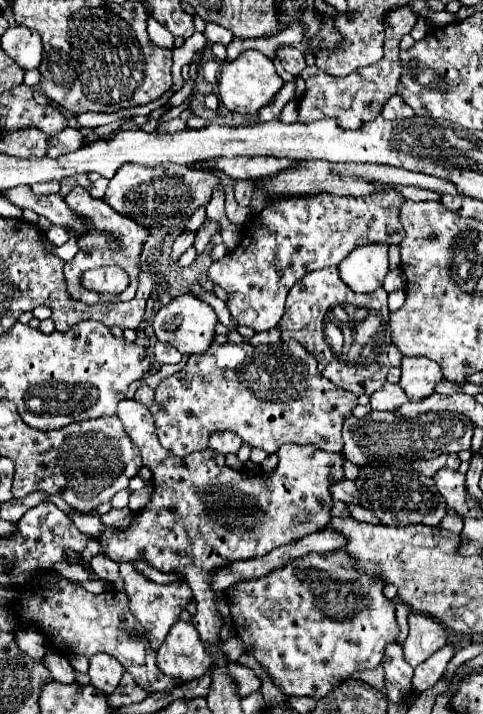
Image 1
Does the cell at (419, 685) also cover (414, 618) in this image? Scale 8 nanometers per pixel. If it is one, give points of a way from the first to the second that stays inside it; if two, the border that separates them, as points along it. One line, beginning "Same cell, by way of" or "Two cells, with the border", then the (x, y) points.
Two cells, with the border (414, 668), (417, 668), (417, 665), (426, 661), (433, 653), (436, 653), (441, 647), (448, 644)

